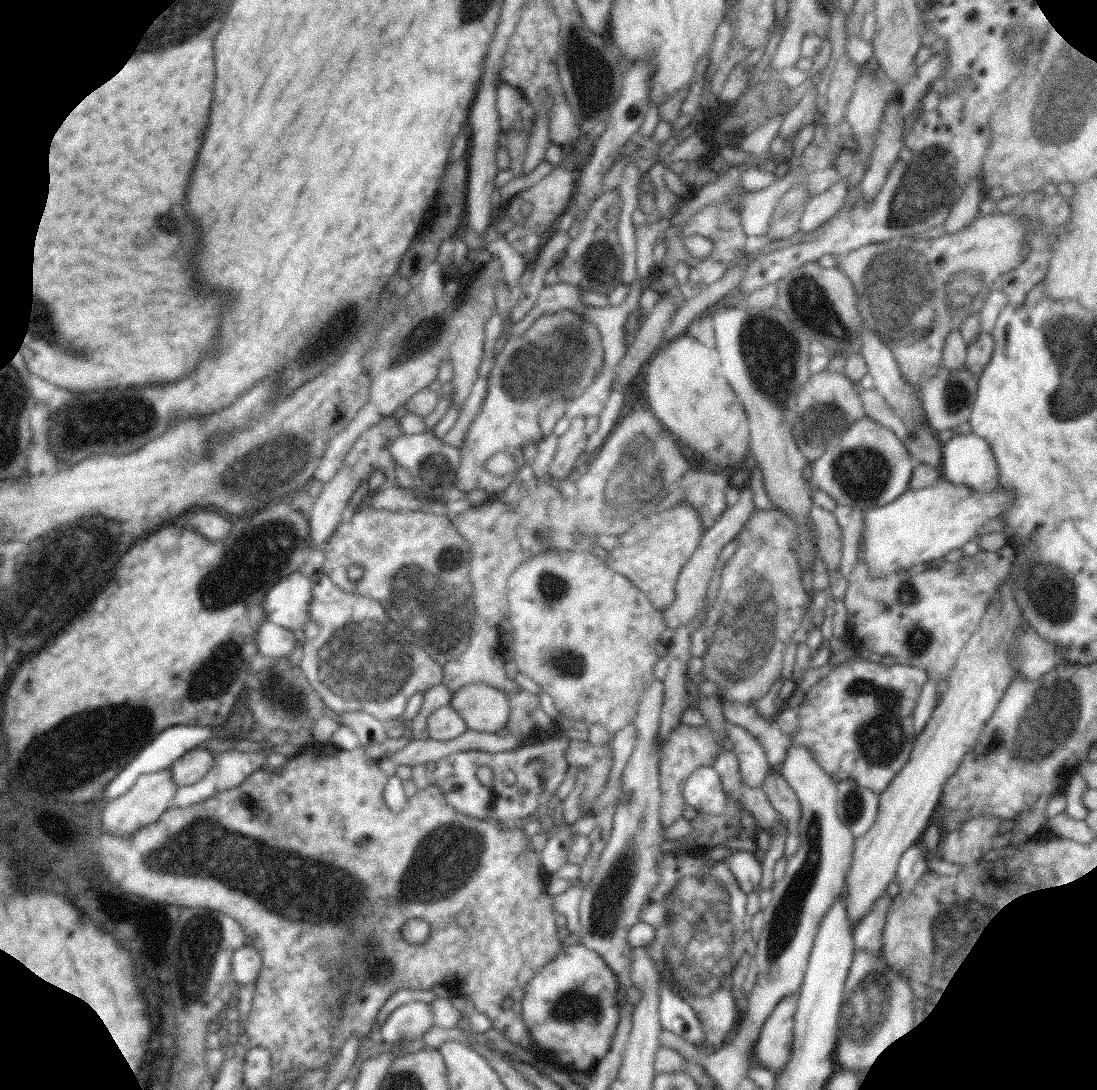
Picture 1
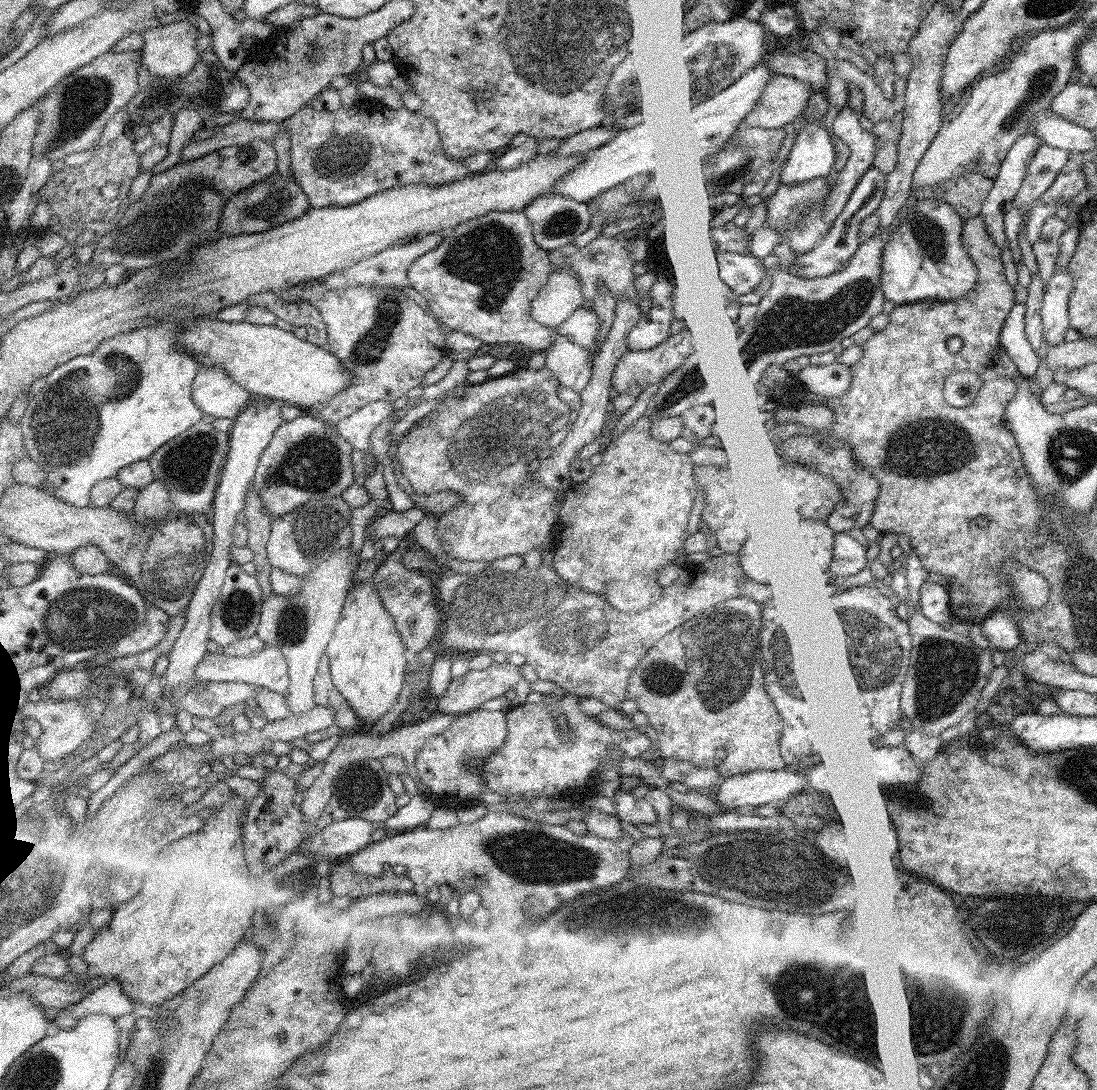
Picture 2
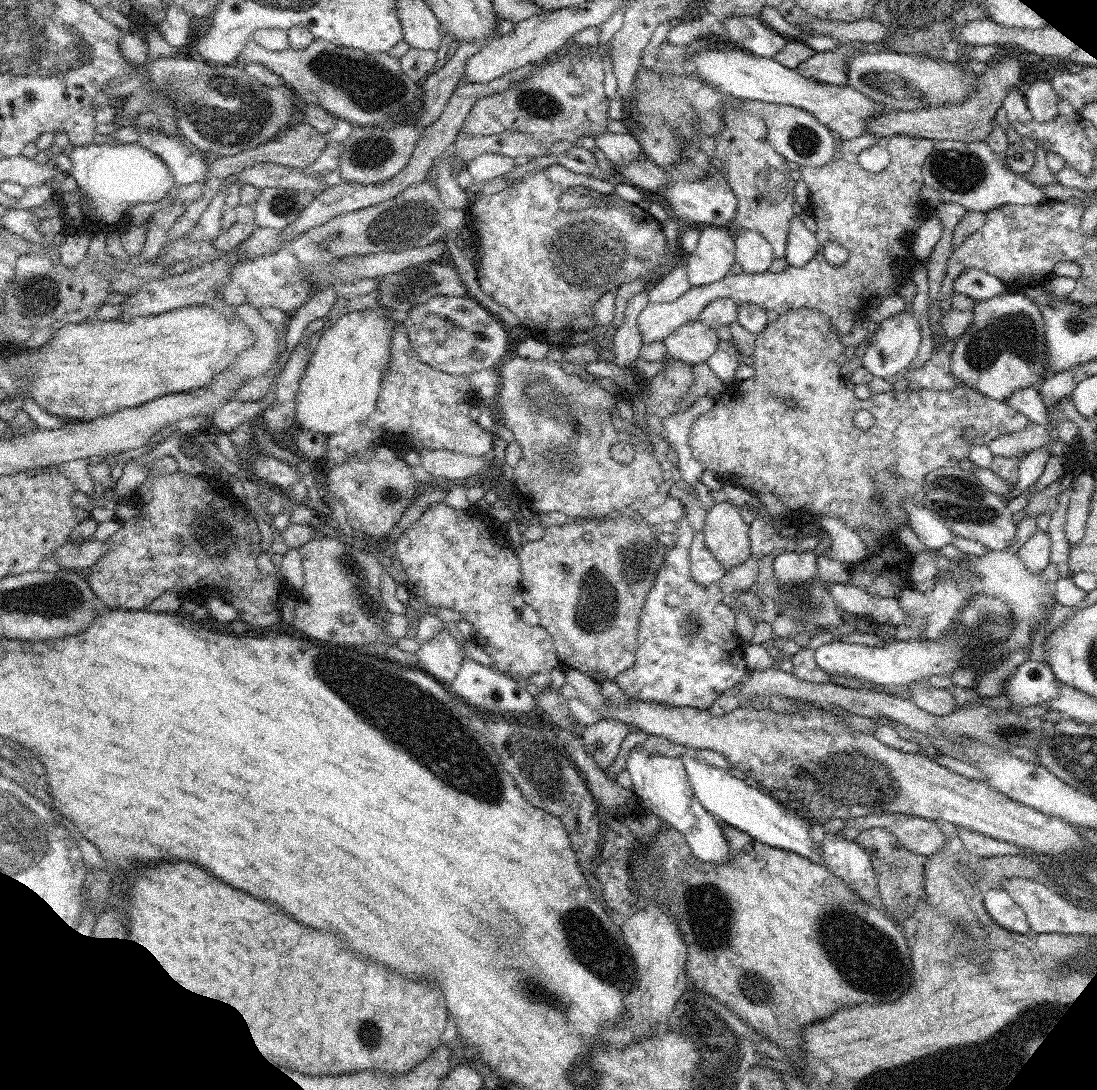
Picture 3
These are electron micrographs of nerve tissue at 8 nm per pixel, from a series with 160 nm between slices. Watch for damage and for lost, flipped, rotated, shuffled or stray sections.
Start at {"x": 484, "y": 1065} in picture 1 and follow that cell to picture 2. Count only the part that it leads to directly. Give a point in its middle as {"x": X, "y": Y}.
{"x": 1055, "y": 310}

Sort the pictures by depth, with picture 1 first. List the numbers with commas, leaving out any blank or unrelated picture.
1, 2, 3

